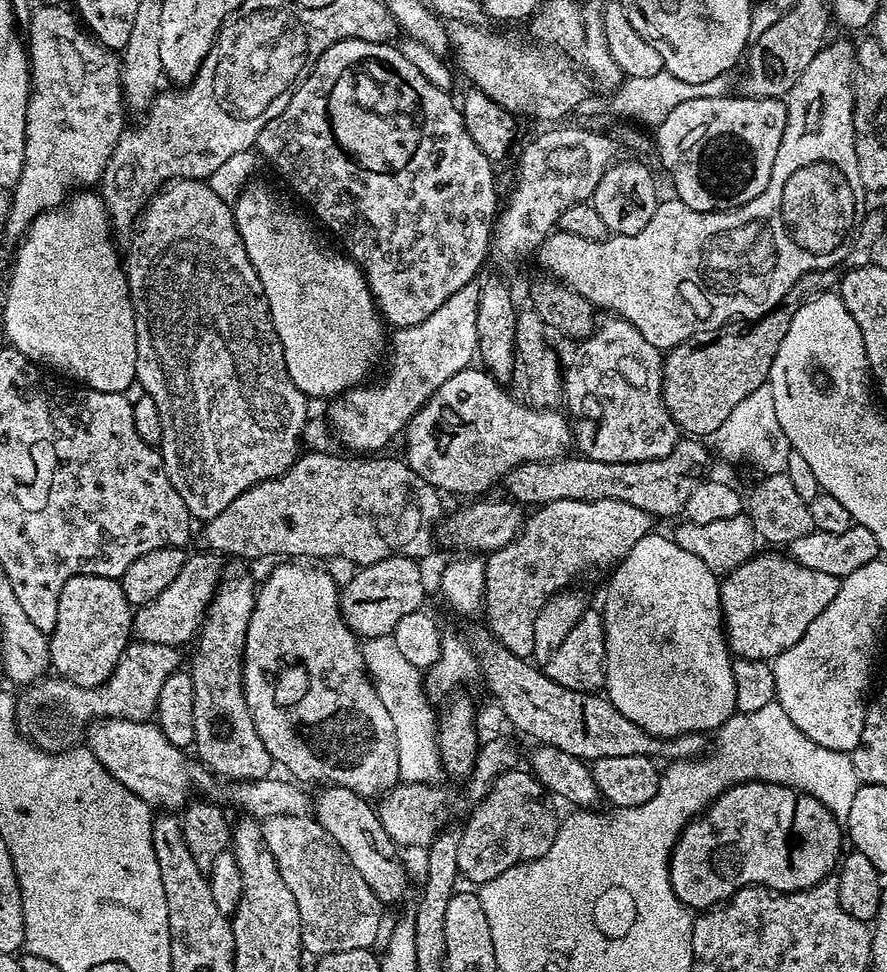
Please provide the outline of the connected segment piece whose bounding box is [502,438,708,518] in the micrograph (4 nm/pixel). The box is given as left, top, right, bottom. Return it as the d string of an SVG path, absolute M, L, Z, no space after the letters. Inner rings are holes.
M682 438L670 454L658 459L648 459L646 462L626 462L610 463L598 462L597 459L571 455L560 457L557 460L538 460L530 463L520 463L504 476L502 486L506 488L506 493L515 503L526 506L539 506L549 504L554 501L572 500L572 501L598 501L598 500L616 500L630 502L632 506L638 506L639 509L646 510L654 518L668 518L678 516L683 513L685 504L690 498L691 491L697 486L702 478L700 469L703 468L708 456L701 441L694 438Z

